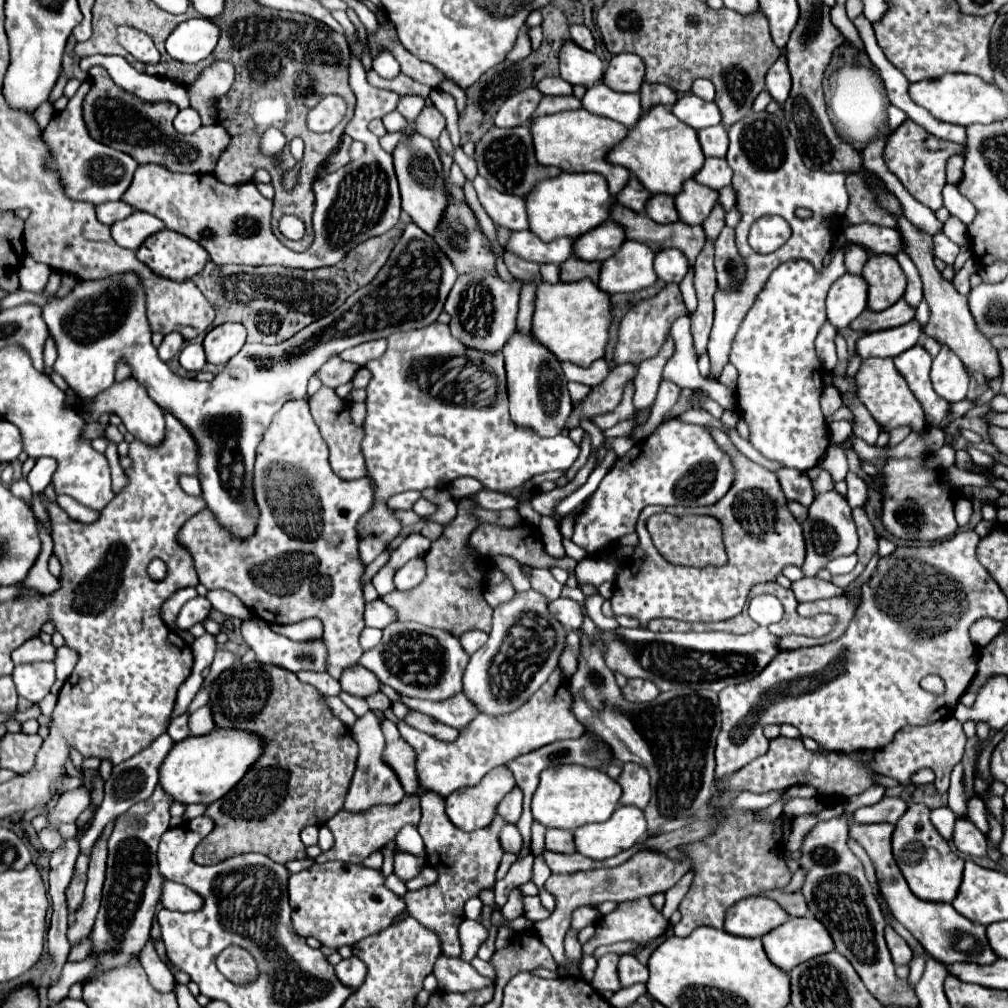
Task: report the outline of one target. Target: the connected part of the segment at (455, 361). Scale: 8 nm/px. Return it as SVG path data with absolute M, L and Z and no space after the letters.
M432 323L430 327L414 331L398 331L386 341L386 353L366 363L366 369L370 369L372 379L366 387L368 397L362 455L366 459L368 473L376 481L376 501L374 509L360 523L360 555L364 565L372 563L400 533L398 519L394 519L392 511L386 507L390 495L410 489L424 491L432 487L444 488L454 479L464 475L478 479L486 489L508 495L512 489L522 487L534 475L556 469L566 471L578 459L580 447L566 433L542 439L534 431L516 427L510 421L502 355L488 355L464 347L458 339L450 335L448 325L442 323Z

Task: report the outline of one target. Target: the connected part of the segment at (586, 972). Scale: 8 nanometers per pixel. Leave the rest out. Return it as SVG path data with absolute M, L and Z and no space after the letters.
M584 955L580 961L582 977L591 982L597 967L597 960L592 955Z

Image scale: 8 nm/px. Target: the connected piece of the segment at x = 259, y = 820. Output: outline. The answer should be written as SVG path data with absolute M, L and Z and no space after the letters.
M256 661L222 671L212 683L208 707L212 709L216 727L234 727L238 731L256 733L264 739L264 747L258 763L250 767L234 791L206 807L204 815L214 819L214 831L210 831L210 835L206 835L196 847L194 861L200 865L214 865L242 853L262 853L276 863L306 859L308 855L300 841L300 831L308 825L324 825L344 809L342 803L346 801L346 791L350 789L358 757L358 745L350 735L350 729L332 713L324 695L316 687L302 683L294 673L282 671L282 667L266 667Z

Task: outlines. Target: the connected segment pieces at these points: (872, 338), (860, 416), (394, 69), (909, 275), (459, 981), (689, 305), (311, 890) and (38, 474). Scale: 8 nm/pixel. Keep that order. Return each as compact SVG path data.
M910 321L902 327L886 329L886 331L874 331L866 333L856 341L854 353L862 359L868 357L896 357L904 353L906 349L914 347L920 337L920 325L916 321Z
M854 397L852 401L844 399L844 405L854 413L856 425L854 425L854 435L864 439L868 445L876 445L878 433L880 433L880 425L874 421L874 417L864 409L864 405Z
M378 51L378 55L372 61L372 69L384 79L394 79L400 73L400 65L390 51Z
M898 253L896 259L898 259L902 271L906 273L906 281L908 281L904 297L906 297L906 301L908 301L912 307L918 307L918 303L922 301L922 281L920 281L918 269L916 269L916 265L912 263L912 259L910 259L906 253Z
M442 955L434 965L434 975L438 979L440 991L446 993L468 993L494 985L494 979L480 975L470 963L464 963L460 959L448 959Z
M689 266L688 273L679 284L683 301L686 305L686 308L688 309L688 314L694 313L698 305L693 280L694 280L694 267Z
M342 861L314 863L312 867L290 875L288 897L296 933L302 937L316 937L322 945L332 949L352 946L360 939L378 933L380 927L388 927L392 919L406 909L404 899L384 887L380 871Z
M36 459L36 465L34 469L30 471L30 475L26 477L32 491L38 493L38 491L44 491L52 479L52 473L56 471L56 461L54 459L44 459L44 461L38 461Z

